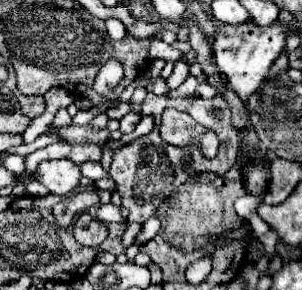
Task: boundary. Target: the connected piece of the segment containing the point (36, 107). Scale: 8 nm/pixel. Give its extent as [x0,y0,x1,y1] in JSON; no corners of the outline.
[19,96,45,118]

